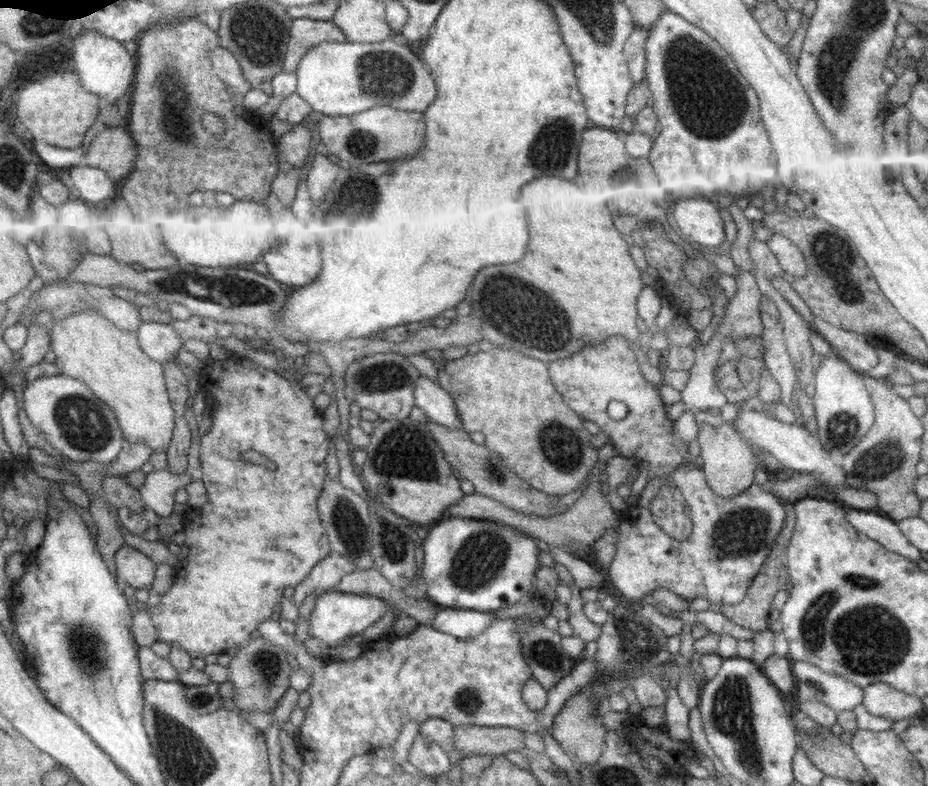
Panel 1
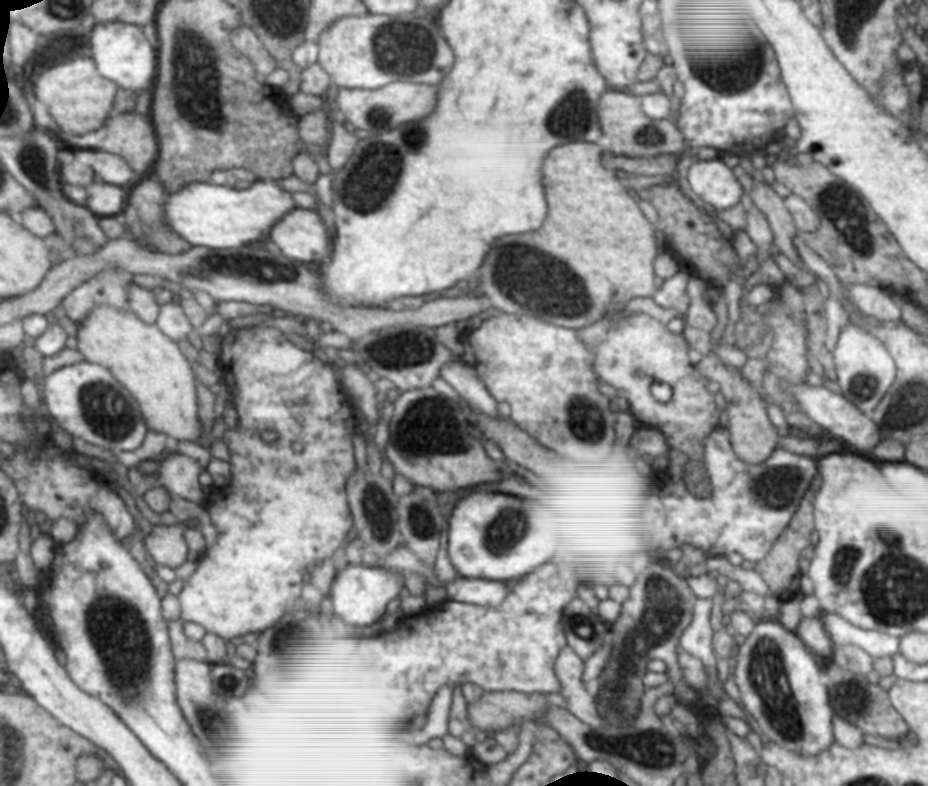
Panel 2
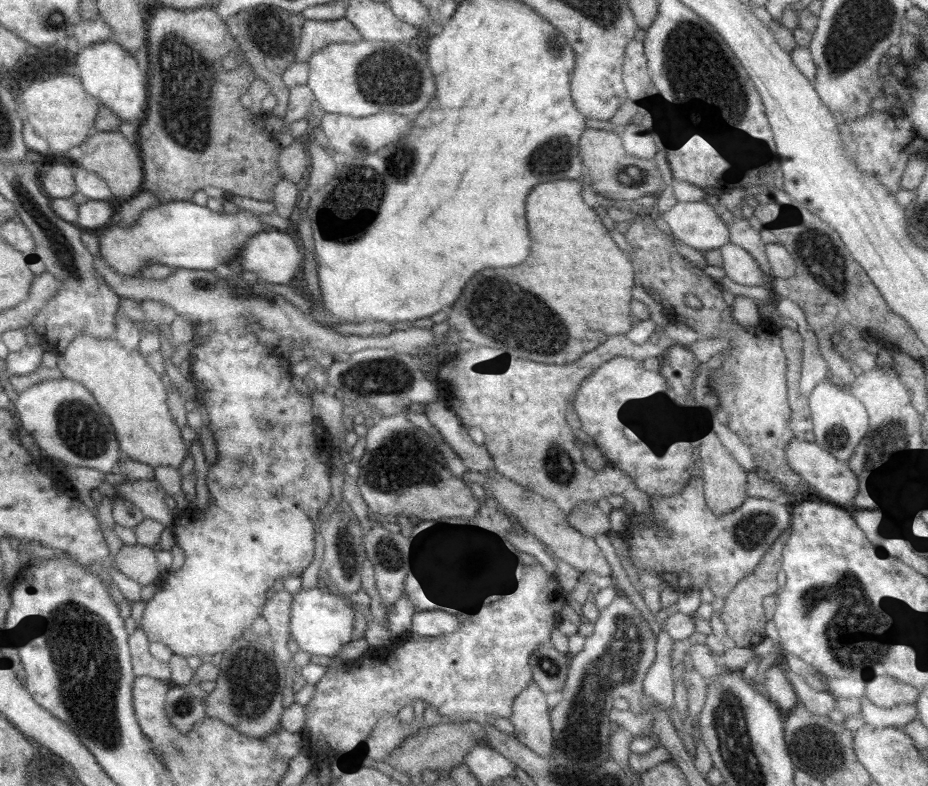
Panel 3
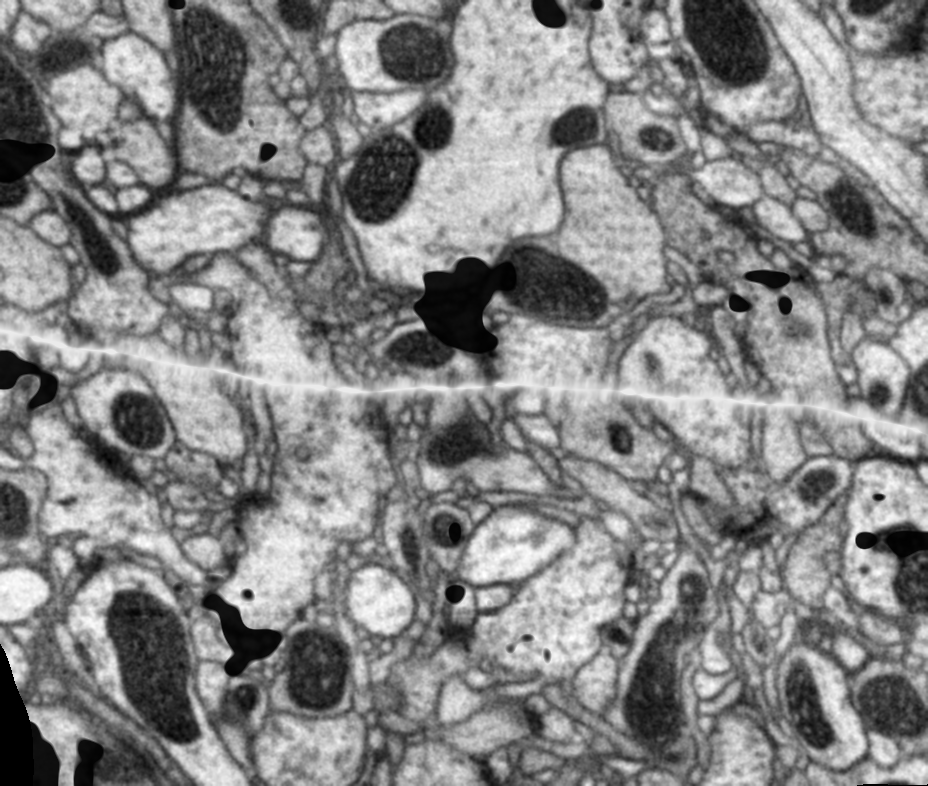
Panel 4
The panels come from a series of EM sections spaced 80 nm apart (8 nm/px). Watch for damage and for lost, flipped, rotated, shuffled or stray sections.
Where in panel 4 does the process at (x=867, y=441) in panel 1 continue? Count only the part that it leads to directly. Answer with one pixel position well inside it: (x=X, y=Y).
(x=927, y=342)

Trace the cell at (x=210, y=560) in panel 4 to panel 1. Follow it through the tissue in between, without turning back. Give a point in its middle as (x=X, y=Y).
(x=136, y=571)

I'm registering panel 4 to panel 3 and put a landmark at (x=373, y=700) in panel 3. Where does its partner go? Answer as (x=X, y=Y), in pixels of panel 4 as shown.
(x=441, y=674)

